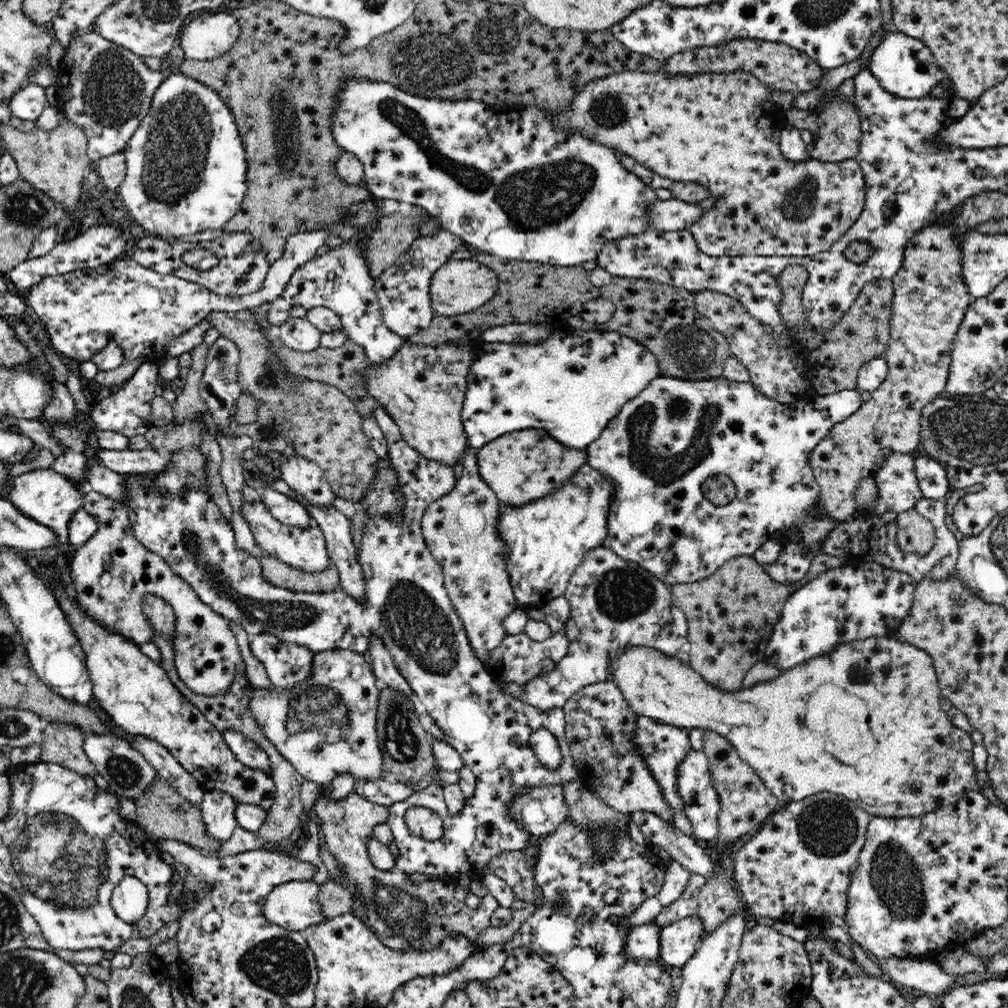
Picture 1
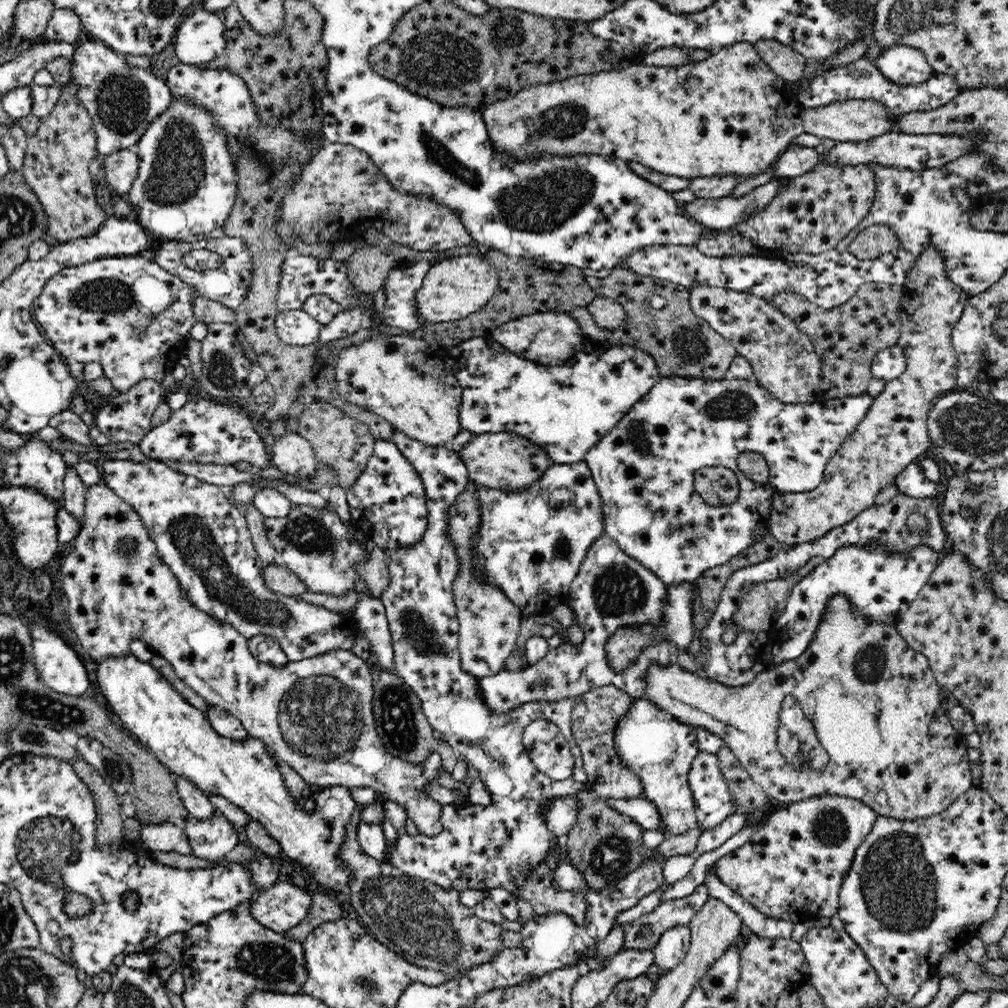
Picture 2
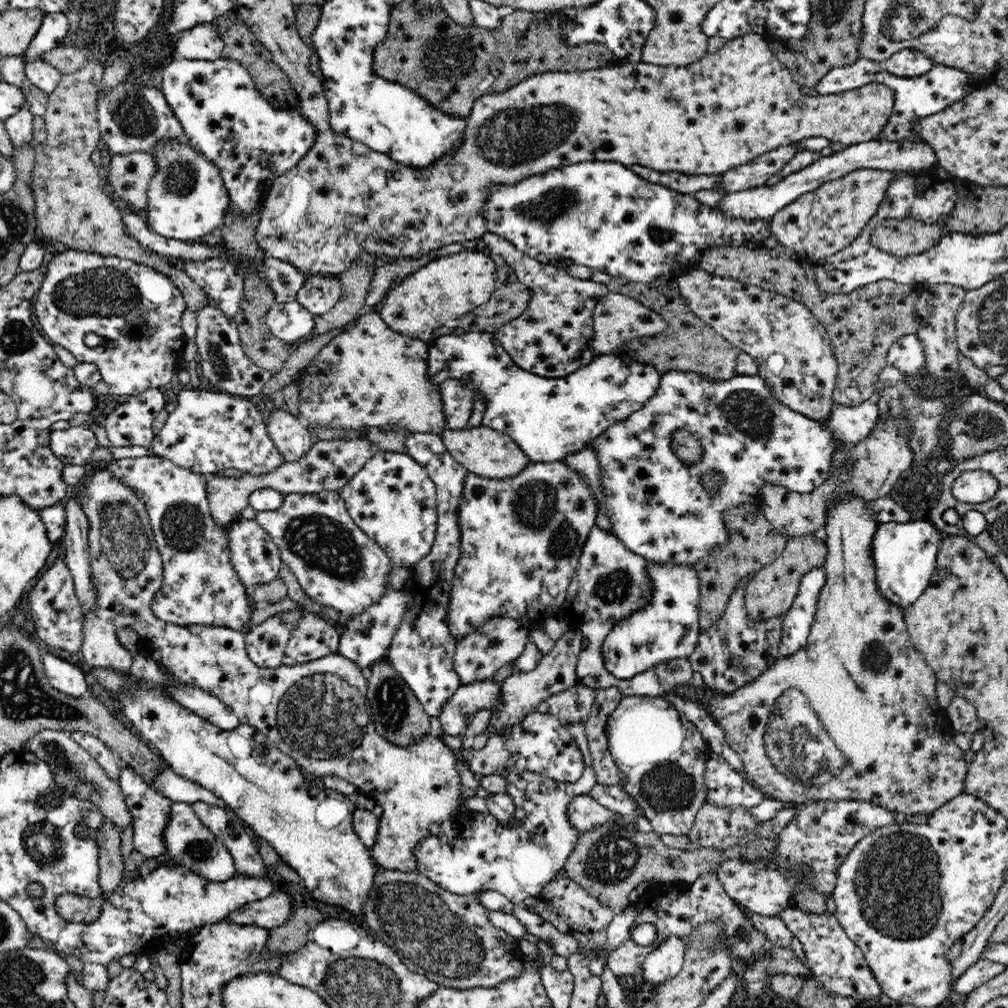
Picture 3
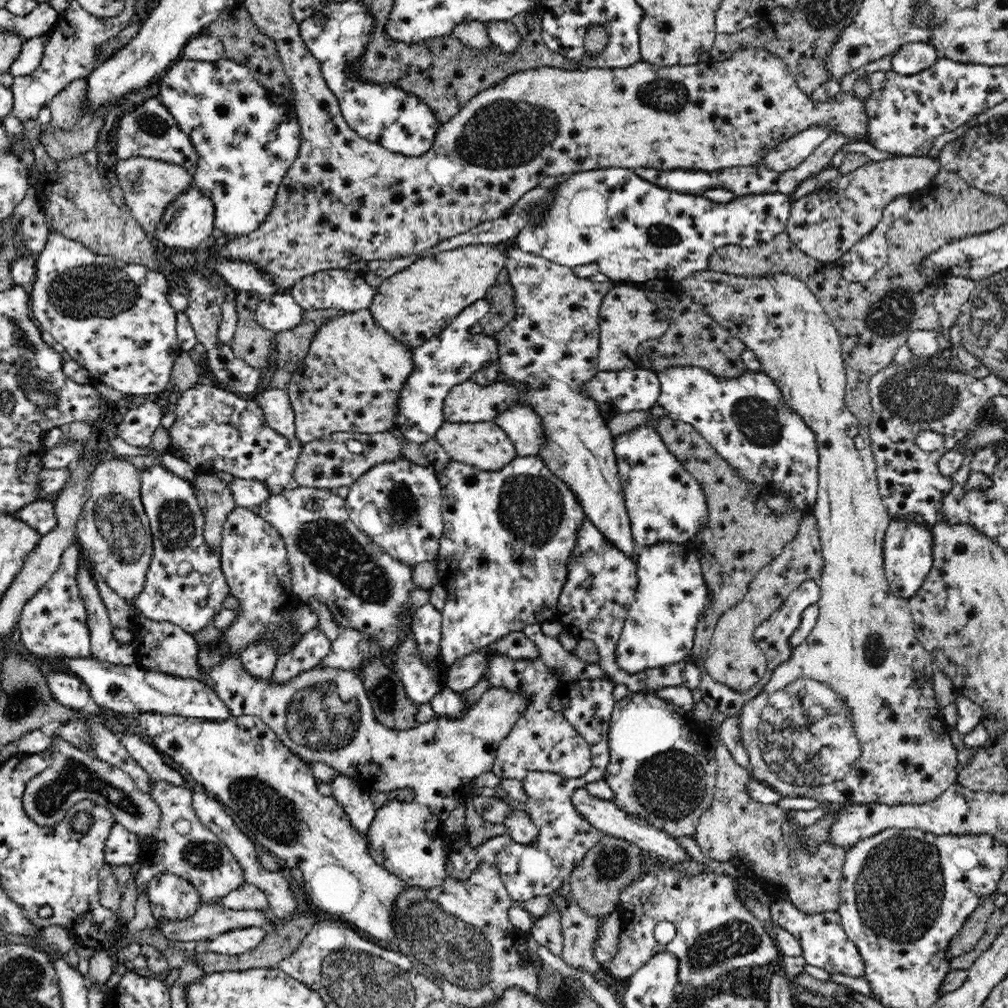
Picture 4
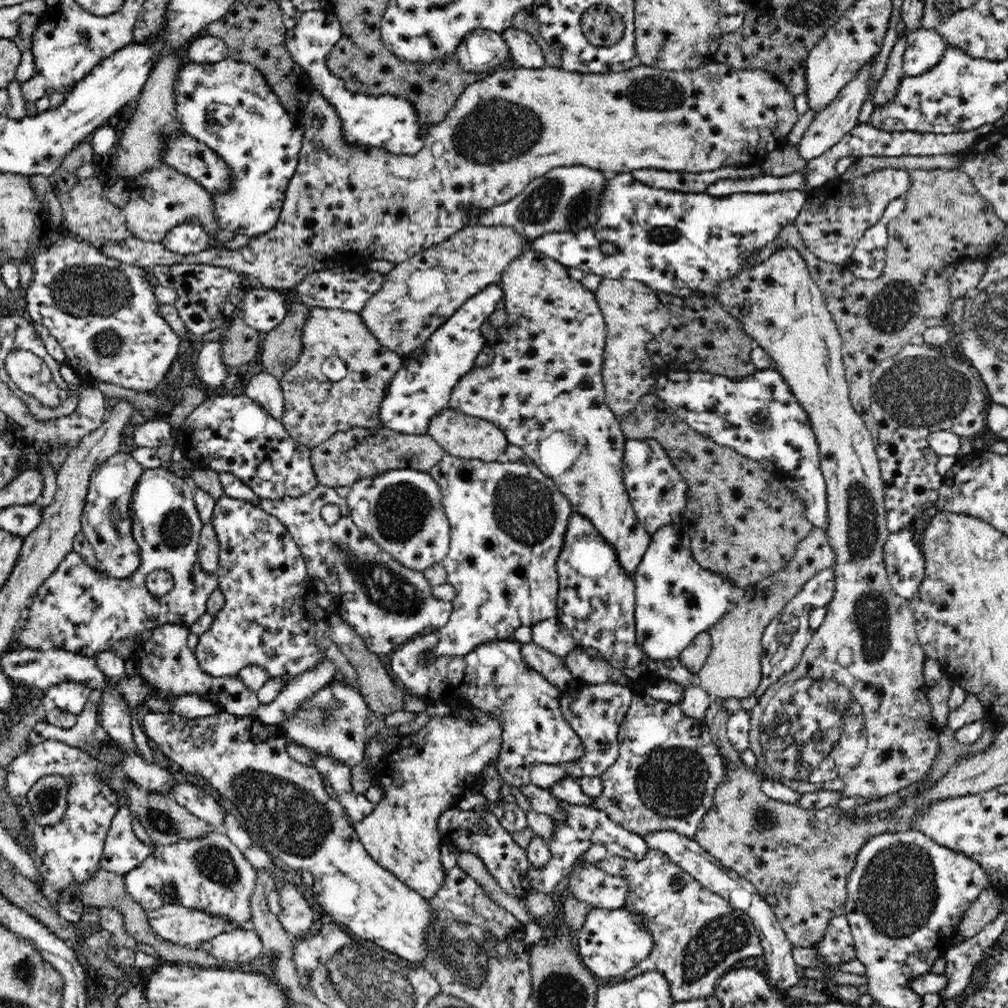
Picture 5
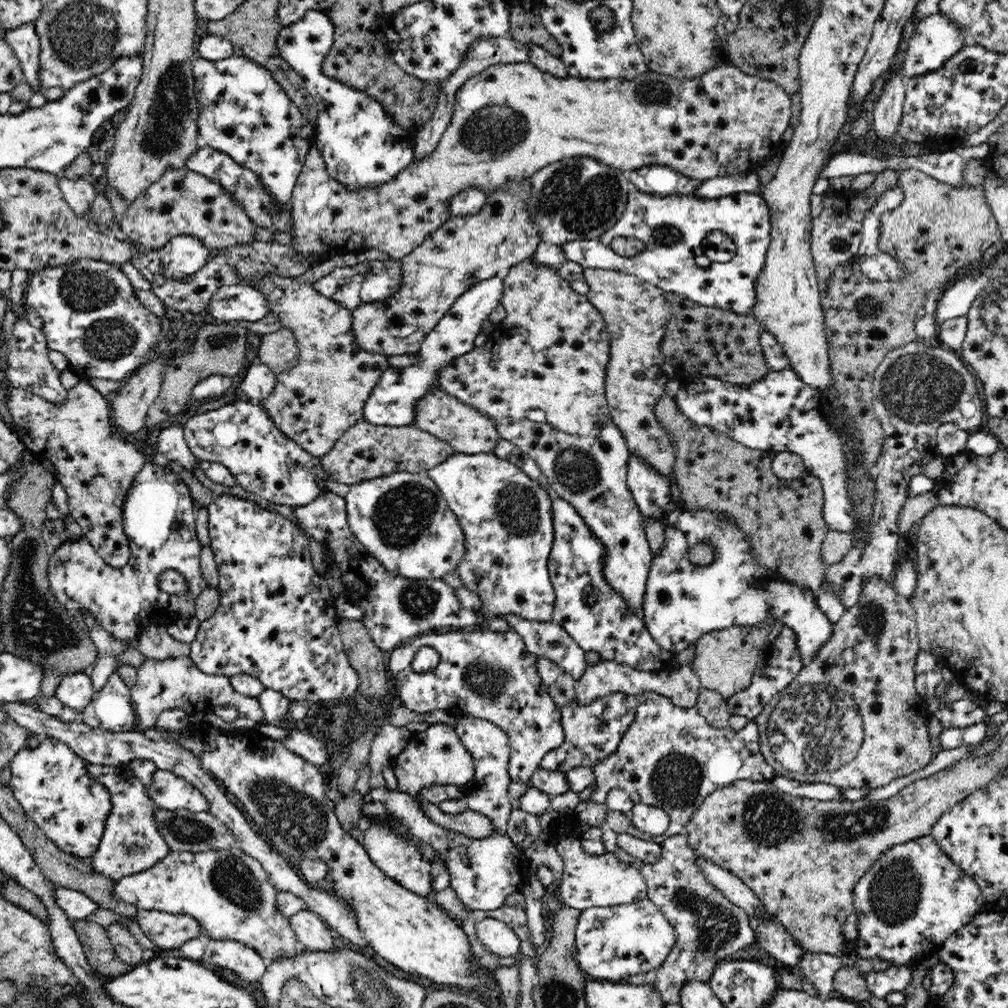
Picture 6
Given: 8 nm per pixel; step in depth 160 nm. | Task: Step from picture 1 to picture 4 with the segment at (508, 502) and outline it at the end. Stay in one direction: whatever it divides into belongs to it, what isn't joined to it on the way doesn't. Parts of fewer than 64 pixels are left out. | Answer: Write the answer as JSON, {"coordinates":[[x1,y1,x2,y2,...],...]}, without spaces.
{"coordinates":[[444,421,436,431,435,439,450,458,472,465,480,470,500,471,518,456,514,444,502,427,492,422,454,423]]}

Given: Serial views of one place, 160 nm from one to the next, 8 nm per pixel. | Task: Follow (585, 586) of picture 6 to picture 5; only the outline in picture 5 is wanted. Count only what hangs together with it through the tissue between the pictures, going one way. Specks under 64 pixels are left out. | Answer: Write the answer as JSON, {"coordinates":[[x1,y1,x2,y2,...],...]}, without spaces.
{"coordinates":[[572,511,564,544,557,558,559,591,557,618,574,637,578,647,594,648,602,660,618,668,632,682,647,683,653,679,673,681,683,688,700,685,698,676,686,670,677,660,649,661,636,641,635,582,618,562,614,547,580,513]]}

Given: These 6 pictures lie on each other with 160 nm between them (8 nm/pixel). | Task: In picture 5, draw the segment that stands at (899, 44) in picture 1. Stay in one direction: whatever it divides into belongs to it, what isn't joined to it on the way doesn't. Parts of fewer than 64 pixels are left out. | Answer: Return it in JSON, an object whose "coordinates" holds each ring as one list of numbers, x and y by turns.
{"coordinates":[[922,27,908,34,906,42,902,64,906,77,918,76,934,68,949,47,942,35]]}

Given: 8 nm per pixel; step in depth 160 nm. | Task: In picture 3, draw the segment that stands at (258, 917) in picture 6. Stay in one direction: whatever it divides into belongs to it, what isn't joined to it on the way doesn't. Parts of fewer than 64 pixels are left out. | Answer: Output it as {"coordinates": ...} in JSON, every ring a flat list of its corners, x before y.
{"coordinates":[[173,802,169,806,169,816,164,856,173,858,178,866,196,871,208,879,224,880,235,874,235,862,225,843,198,818,190,803]]}

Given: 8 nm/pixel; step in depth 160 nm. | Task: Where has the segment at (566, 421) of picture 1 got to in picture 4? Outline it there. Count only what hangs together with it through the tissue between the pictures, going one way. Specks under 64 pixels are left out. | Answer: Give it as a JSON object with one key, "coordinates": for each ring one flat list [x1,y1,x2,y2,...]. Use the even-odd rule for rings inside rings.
{"coordinates":[[486,297,474,302,462,310,440,334,413,348,411,357,414,368,402,385,394,422,394,426,408,440,422,444,434,439,436,431,444,422,442,406,452,386,472,380,474,372,488,362,497,363,499,354,494,337,474,336,470,333,470,328,488,314,489,307],[640,367,630,370,598,370,598,374,594,374,594,378,590,378,590,382,586,382,582,387,590,399,594,399,598,406,605,408,608,418,635,410,648,411,656,404,661,393,657,373],[514,402,514,406,498,414,494,423,506,431,520,456,537,456,544,446,541,418,527,404]]}

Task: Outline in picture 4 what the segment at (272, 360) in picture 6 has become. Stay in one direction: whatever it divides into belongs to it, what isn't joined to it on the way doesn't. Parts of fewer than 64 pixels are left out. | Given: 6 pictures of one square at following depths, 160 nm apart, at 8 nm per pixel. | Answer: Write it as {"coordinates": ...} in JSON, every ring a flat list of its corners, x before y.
{"coordinates":[[335,309,323,312,306,310,302,312,300,324,275,334,274,342,278,354,274,360,274,373,270,382,272,388,287,390,291,374,302,367,303,358,309,351,310,343,320,325,332,317,343,316,343,314,346,313]]}

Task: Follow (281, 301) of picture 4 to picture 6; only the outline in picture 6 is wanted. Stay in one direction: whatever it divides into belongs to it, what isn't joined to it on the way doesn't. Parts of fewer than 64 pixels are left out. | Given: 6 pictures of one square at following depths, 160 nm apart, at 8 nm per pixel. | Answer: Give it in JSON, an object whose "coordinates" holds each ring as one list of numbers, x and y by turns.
{"coordinates":[[250,285,221,286,210,298,208,311,212,320,225,324,238,321,256,322,272,314,266,297]]}

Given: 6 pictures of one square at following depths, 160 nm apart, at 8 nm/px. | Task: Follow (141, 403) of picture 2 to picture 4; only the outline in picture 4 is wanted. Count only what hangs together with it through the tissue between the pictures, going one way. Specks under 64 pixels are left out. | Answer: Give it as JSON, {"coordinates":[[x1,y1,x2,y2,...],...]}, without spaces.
{"coordinates":[[149,397,141,405,129,408,117,426,117,434,129,445,150,448,152,435,164,415,157,400]]}

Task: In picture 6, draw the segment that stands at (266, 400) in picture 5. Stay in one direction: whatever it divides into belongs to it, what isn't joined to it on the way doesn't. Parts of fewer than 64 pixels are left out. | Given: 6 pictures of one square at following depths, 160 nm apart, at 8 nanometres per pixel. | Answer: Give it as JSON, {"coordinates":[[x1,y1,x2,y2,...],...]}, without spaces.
{"coordinates":[[262,362,247,364,246,375,240,382,239,388,245,397,253,402,260,402,274,390,277,374]]}

